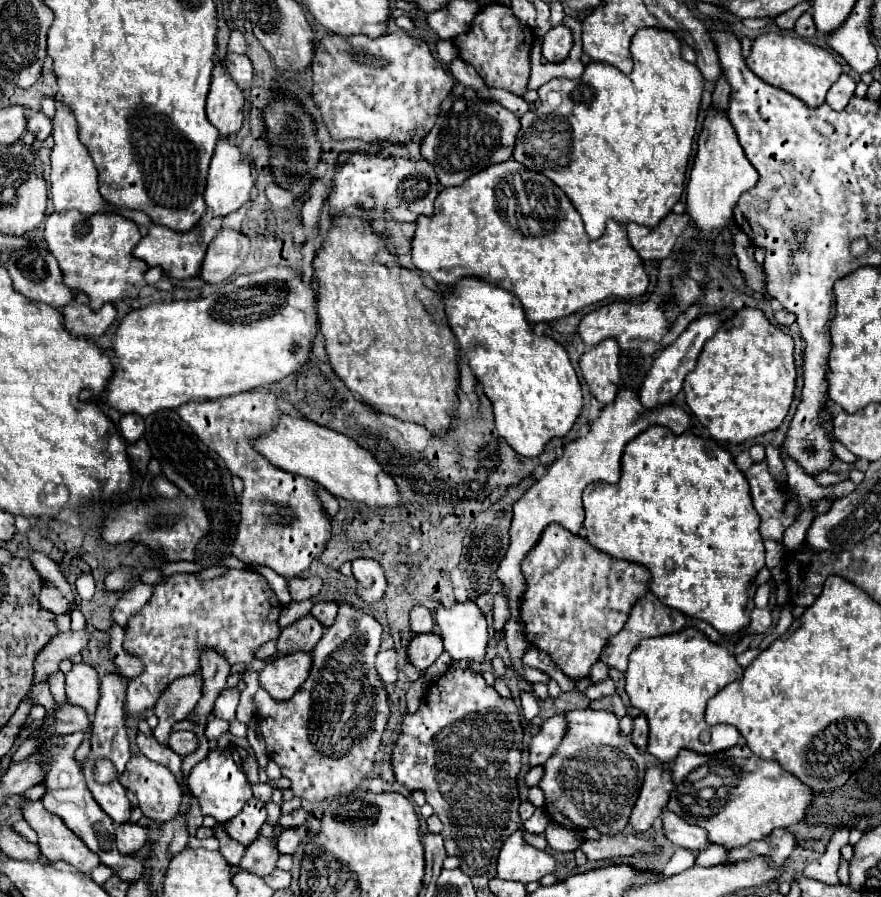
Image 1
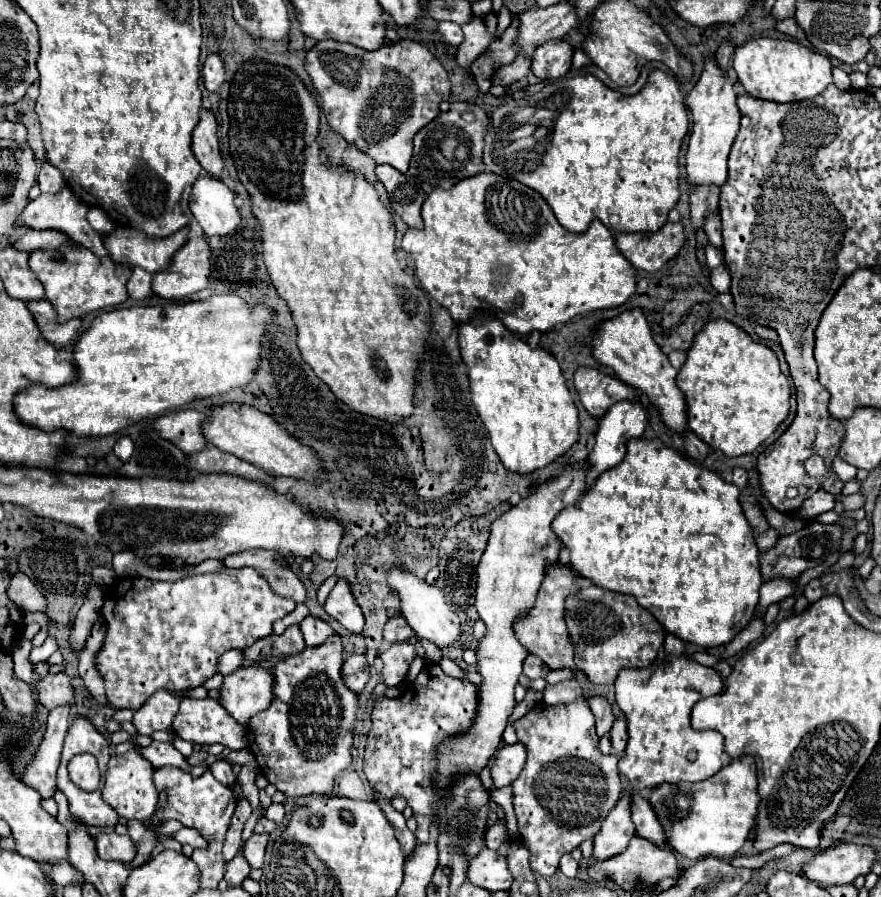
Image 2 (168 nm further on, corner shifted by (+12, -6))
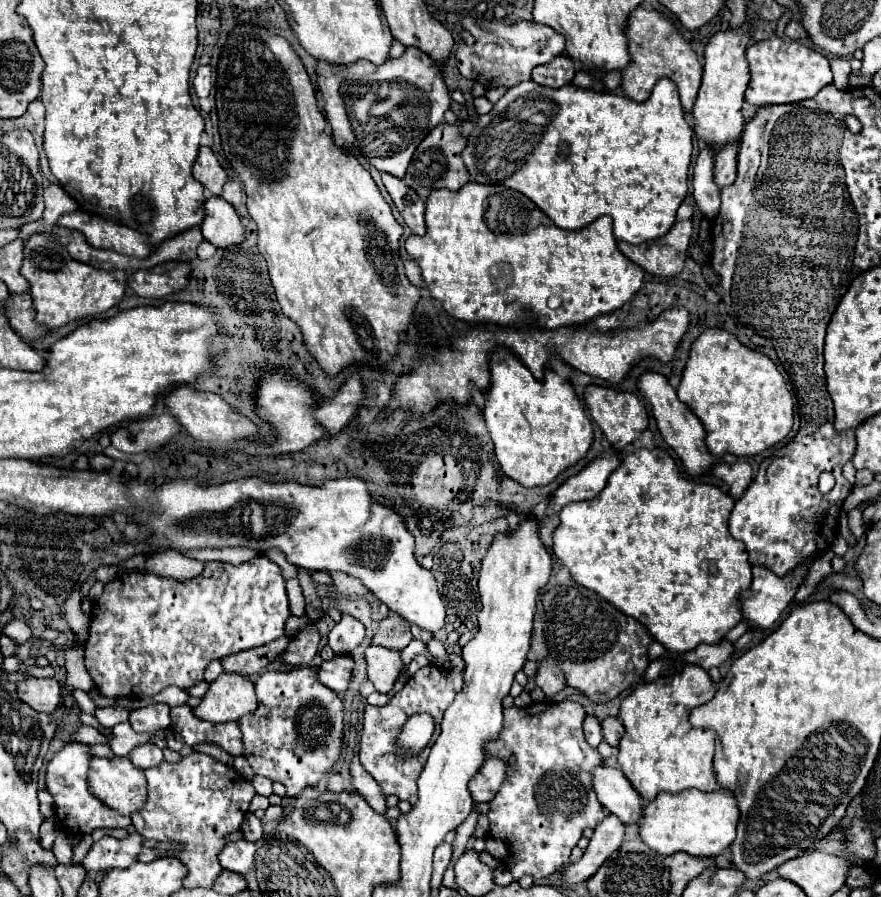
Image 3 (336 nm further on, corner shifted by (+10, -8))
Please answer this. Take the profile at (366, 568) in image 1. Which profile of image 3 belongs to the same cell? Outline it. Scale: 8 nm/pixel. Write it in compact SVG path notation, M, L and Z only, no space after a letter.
M343 614L341 620L331 628L327 636L327 644L335 654L347 656L351 654L351 650L355 650L361 644L363 634L365 634L365 626L359 620L353 620L351 616Z

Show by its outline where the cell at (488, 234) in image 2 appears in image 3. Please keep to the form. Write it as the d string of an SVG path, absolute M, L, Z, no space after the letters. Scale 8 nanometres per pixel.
M467 182L457 192L431 192L425 208L425 224L427 234L409 236L405 248L419 264L431 296L443 304L449 316L469 324L493 322L499 326L519 326L523 320L533 320L549 330L583 324L619 310L637 294L645 276L617 248L609 216L601 216L581 230L561 230L527 196L505 186Z

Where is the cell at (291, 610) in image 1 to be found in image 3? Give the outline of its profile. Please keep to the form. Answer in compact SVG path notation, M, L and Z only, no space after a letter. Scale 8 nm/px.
M291 616L291 618L287 620L287 636L295 636L295 634L297 634L301 628L305 628L309 622L311 622L311 620L309 620L307 616L303 616L303 618Z

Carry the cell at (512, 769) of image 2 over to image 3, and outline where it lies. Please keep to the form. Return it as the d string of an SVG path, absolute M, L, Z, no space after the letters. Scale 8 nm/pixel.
M487 760L469 782L473 802L489 802L497 794L497 788L501 786L503 778L505 778L505 764L501 764L501 760Z

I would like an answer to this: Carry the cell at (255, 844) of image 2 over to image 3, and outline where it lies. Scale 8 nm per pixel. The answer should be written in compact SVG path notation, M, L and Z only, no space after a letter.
M247 840L229 842L221 848L217 858L219 858L219 864L223 870L245 874L249 870L249 866L253 864L255 850L257 850L257 846L253 842L247 842Z

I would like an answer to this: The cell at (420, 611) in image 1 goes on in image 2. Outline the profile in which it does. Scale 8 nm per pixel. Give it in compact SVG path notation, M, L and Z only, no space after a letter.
M401 616L389 618L387 624L385 624L385 630L383 630L383 638L389 640L389 642L405 642L405 640L411 638L411 634L413 634L411 626Z

